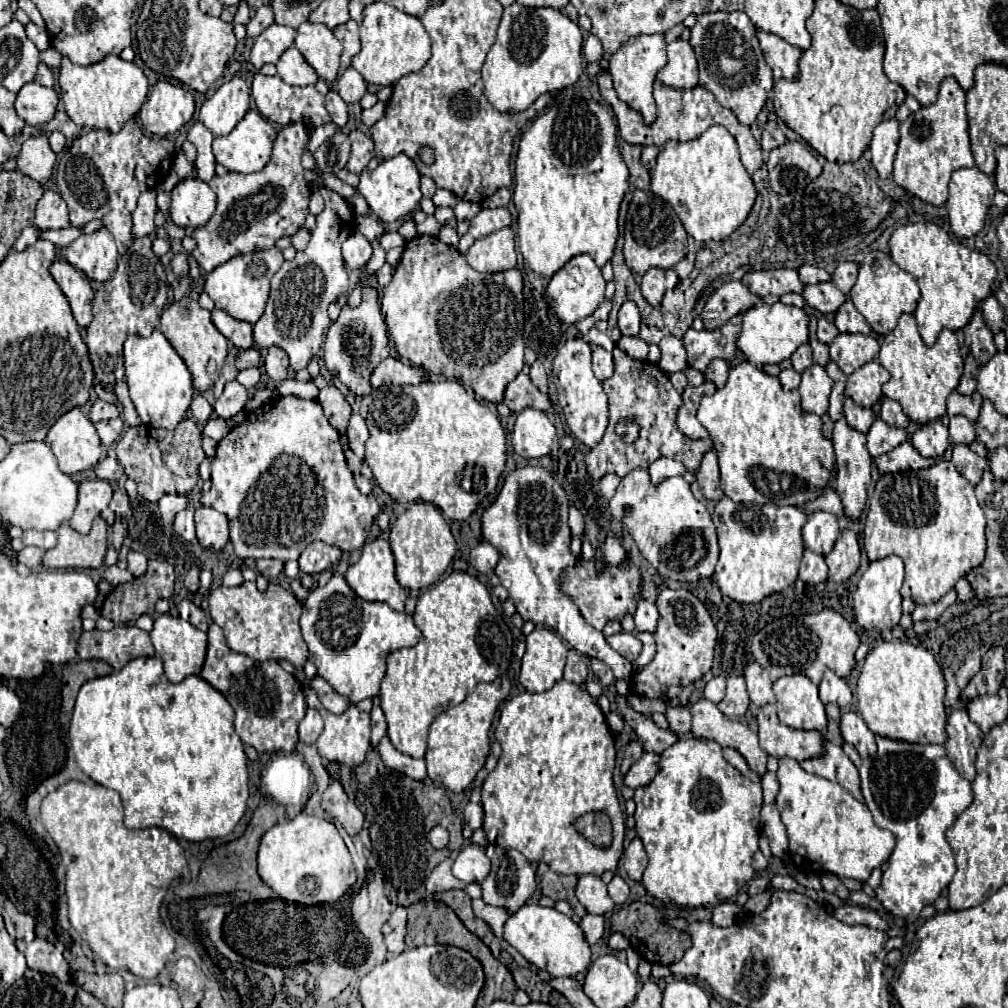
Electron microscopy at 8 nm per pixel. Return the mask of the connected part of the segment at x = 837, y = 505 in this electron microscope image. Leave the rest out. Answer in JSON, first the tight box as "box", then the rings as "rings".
{"box":[800,486,844,516],"rings":[[[826,486],[816,500],[804,502],[800,506],[800,510],[806,512],[806,514],[818,512],[818,510],[824,510],[824,512],[830,512],[830,514],[836,514],[836,516],[842,516],[844,514],[844,506],[840,502],[840,496],[836,494],[836,490],[832,486]]]}

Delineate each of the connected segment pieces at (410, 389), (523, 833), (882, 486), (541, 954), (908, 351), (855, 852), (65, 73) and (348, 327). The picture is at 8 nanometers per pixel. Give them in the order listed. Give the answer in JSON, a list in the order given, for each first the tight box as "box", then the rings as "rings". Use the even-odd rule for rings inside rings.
[{"box":[362,380,506,520],"rings":[[[456,380],[424,381],[416,386],[392,386],[372,390],[364,398],[362,416],[370,430],[366,442],[366,462],[378,486],[396,502],[410,504],[426,500],[442,510],[448,520],[468,520],[478,504],[498,488],[500,474],[506,470],[506,436],[494,412],[484,402],[466,394]]]},{"box":[482,680,626,876],"rings":[[[560,680],[552,690],[542,694],[522,692],[510,698],[500,710],[500,720],[494,730],[496,740],[502,746],[502,756],[498,766],[484,780],[482,786],[482,808],[484,808],[484,832],[490,844],[502,848],[514,848],[522,852],[530,862],[544,862],[558,874],[594,874],[602,876],[606,870],[616,870],[618,860],[623,854],[623,842],[626,831],[625,814],[620,810],[616,789],[612,784],[612,770],[615,767],[615,738],[608,728],[608,722],[596,704],[596,698],[590,698],[584,690],[584,684],[572,684]],[[600,810],[610,816],[614,828],[612,846],[602,850],[596,848],[574,830],[576,818],[584,812]]]},{"box":[864,460,986,604],"rings":[[[938,460],[934,466],[916,472],[894,472],[884,474],[876,482],[876,490],[870,498],[866,528],[864,528],[864,550],[870,560],[880,560],[896,554],[904,560],[906,578],[902,596],[912,596],[916,604],[938,602],[948,590],[954,588],[956,580],[966,576],[970,568],[984,560],[986,548],[986,518],[976,500],[974,486],[954,468],[948,460]]]},{"box":[504,904,592,976],"rings":[[[524,904],[504,924],[504,938],[534,966],[544,968],[550,976],[576,976],[586,972],[592,960],[590,944],[582,928],[558,910],[544,908],[540,904]]]},{"box":[878,314,964,424],"rings":[[[902,314],[896,328],[884,336],[878,360],[892,374],[892,378],[882,388],[884,396],[896,400],[910,420],[924,424],[946,414],[946,396],[958,386],[958,380],[964,370],[958,340],[952,330],[944,328],[934,346],[926,346],[920,338],[914,316]]]},{"box":[776,758,896,882],"rings":[[[780,758],[780,768],[776,774],[780,782],[776,804],[788,830],[790,856],[796,866],[814,874],[830,872],[838,878],[866,882],[874,868],[888,862],[896,846],[894,836],[888,830],[878,828],[868,812],[868,806],[858,802],[838,782],[808,774],[792,758]]]},{"box":[58,56,148,134],"rings":[[[106,56],[102,62],[90,66],[76,66],[68,58],[62,58],[58,84],[64,110],[74,124],[88,130],[106,130],[110,134],[118,134],[122,126],[138,114],[148,94],[148,78],[144,72],[120,56]]]},{"box":[324,286,390,396],"rings":[[[366,286],[362,290],[362,304],[358,308],[344,306],[340,318],[334,324],[330,324],[324,342],[324,364],[332,376],[338,376],[338,380],[344,386],[348,386],[358,396],[362,396],[372,390],[368,384],[368,376],[372,374],[372,368],[376,368],[376,364],[384,360],[388,354],[390,354],[390,346],[386,336],[386,322],[380,314],[378,290],[374,286]]]}]

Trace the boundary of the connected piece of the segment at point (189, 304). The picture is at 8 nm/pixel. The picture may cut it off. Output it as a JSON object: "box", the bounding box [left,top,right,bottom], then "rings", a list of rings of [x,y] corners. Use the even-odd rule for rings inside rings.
{"box":[160,296,228,392],"rings":[[[184,296],[178,302],[172,302],[164,310],[164,314],[160,316],[160,332],[166,336],[166,340],[174,346],[174,350],[186,362],[186,366],[192,372],[192,378],[194,378],[194,388],[198,392],[210,390],[220,372],[208,374],[208,370],[206,370],[208,360],[216,360],[218,362],[218,370],[220,370],[222,364],[224,364],[224,358],[228,354],[228,340],[224,340],[224,336],[220,336],[218,328],[212,324],[210,312],[200,308],[198,300],[194,300],[190,296]]]}

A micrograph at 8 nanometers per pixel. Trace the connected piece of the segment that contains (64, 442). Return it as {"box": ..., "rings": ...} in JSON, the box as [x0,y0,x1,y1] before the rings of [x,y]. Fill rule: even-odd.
{"box":[44,408,102,476],"rings":[[[78,408],[60,416],[44,442],[54,452],[58,468],[68,476],[96,466],[102,454],[94,424]]]}

